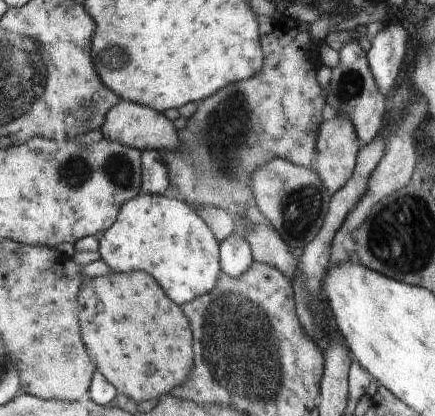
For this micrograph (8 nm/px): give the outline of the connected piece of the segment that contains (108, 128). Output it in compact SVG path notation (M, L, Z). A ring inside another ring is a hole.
M124 99L108 110L106 121L100 126L100 132L104 139L123 143L141 152L146 149L156 149L157 151L182 150L177 130L164 113Z

